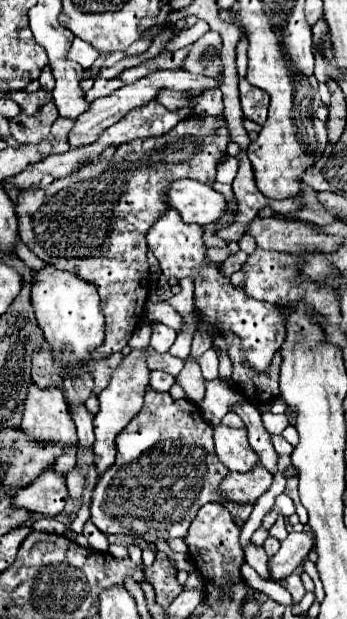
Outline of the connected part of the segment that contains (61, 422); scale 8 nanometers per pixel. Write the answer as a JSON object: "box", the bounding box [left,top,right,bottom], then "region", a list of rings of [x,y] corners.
{"box":[21,382,77,474],"region":[[[35,382],[29,384],[21,428],[23,428],[25,434],[29,434],[35,440],[51,440],[51,442],[67,444],[65,454],[51,466],[53,470],[67,474],[71,468],[77,466],[77,434],[75,434],[75,424],[73,424],[71,414],[69,414],[69,404],[65,404],[65,396],[59,392],[59,388],[39,388]]]}

